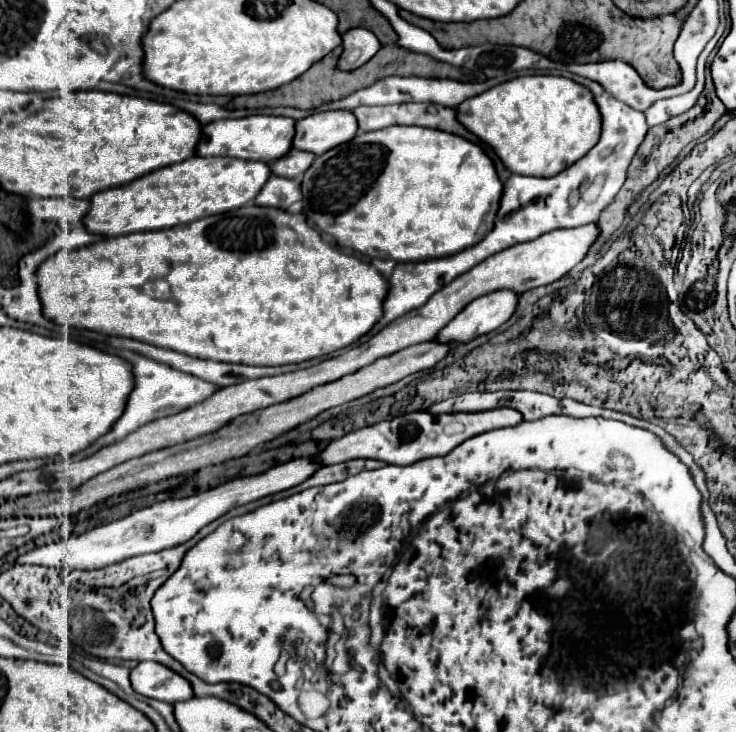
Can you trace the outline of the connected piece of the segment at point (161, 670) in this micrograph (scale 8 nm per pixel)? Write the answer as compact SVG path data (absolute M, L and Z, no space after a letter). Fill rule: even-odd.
M141 662L131 670L133 690L155 700L163 700L169 704L193 698L191 684L157 662Z

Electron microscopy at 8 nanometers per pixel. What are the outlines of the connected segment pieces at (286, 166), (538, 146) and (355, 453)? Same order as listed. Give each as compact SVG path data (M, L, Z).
M291 150L287 152L287 156L281 156L279 160L269 162L267 166L271 168L271 174L275 176L283 176L283 178L301 178L301 174L307 170L307 166L311 166L313 162L313 154L311 152L303 152L303 150Z
M519 76L465 100L455 108L459 122L501 158L513 174L553 176L583 158L599 140L601 114L593 94L561 76Z
M495 408L495 410L487 410L487 412L469 412L469 414L461 412L461 414L443 414L443 416L433 416L429 412L411 412L411 414L397 416L389 422L385 420L385 422L379 422L373 426L355 430L351 434L345 434L339 440L329 442L329 446L325 450L321 450L319 454L313 456L313 462L321 464L321 466L329 466L329 464L355 460L355 458L375 458L375 460L383 460L387 464L407 466L407 464L413 464L423 458L445 456L455 446L465 442L467 438L473 438L473 436L489 432L489 430L505 428L505 426L517 426L521 420L523 420L523 414L513 408Z

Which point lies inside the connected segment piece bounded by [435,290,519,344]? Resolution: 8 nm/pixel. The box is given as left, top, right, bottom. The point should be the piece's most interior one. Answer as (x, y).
(485, 314)

